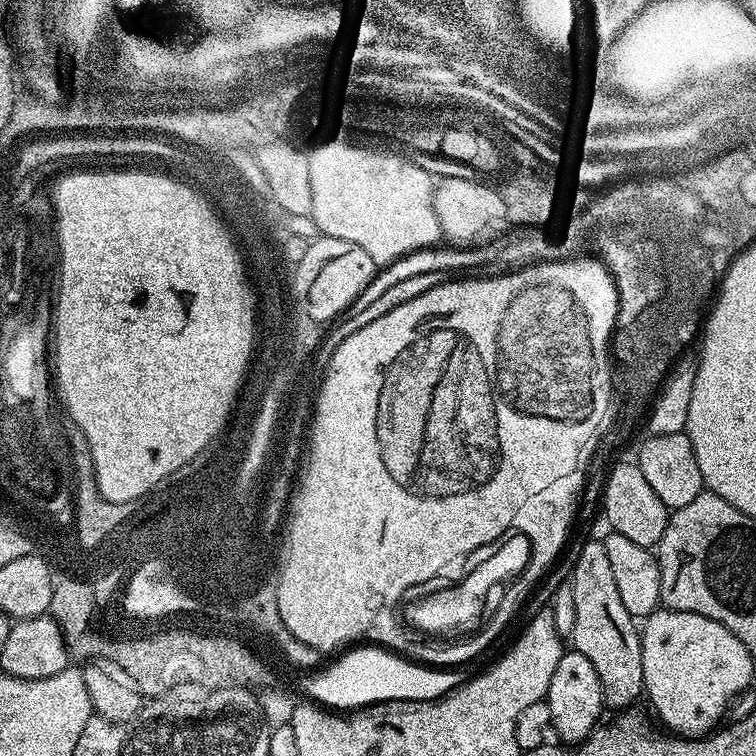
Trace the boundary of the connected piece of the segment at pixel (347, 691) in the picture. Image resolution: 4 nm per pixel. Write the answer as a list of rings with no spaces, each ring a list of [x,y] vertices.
[[[364,644],[356,646],[356,649],[341,653],[338,660],[330,666],[321,667],[307,673],[304,680],[304,692],[309,701],[334,709],[334,710],[355,710],[368,704],[376,704],[388,700],[408,700],[408,701],[426,701],[437,700],[444,695],[448,695],[458,685],[462,685],[470,678],[463,667],[439,668],[414,661],[403,655],[394,653],[382,646]]]

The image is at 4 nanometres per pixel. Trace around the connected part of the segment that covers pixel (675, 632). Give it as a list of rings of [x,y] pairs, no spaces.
[[[663,606],[643,621],[640,633],[642,646],[642,674],[646,700],[673,733],[684,738],[700,738],[711,733],[721,723],[724,711],[741,694],[749,691],[754,657],[742,646],[742,642],[726,626],[693,612],[676,612]]]

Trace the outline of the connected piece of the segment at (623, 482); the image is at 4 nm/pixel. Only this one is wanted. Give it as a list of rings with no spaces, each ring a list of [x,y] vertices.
[[[624,460],[621,464],[613,463],[607,469],[607,480],[602,497],[602,516],[608,519],[608,528],[613,532],[630,538],[630,542],[638,542],[638,546],[655,549],[660,543],[662,534],[668,525],[670,509],[650,490],[650,482],[646,482],[639,463]]]

